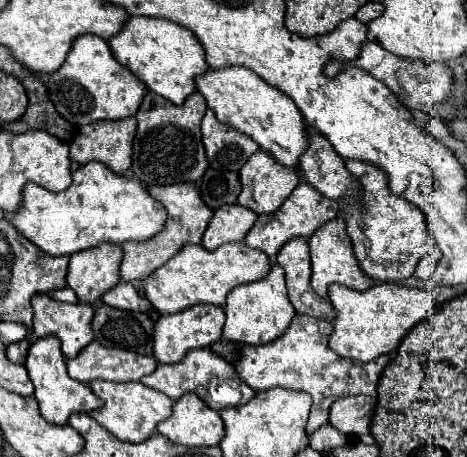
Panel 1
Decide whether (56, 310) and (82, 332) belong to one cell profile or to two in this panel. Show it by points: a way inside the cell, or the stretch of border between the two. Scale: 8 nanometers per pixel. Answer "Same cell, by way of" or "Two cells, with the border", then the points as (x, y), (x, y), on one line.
Same cell, by way of (68, 319)

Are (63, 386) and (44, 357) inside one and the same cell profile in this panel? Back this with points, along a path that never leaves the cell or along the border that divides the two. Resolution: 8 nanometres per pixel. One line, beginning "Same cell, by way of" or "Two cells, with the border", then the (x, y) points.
Same cell, by way of (58, 385)

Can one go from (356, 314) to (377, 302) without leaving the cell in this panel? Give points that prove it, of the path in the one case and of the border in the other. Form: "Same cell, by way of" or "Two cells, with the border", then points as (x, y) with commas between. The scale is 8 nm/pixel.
Same cell, by way of (366, 304)

